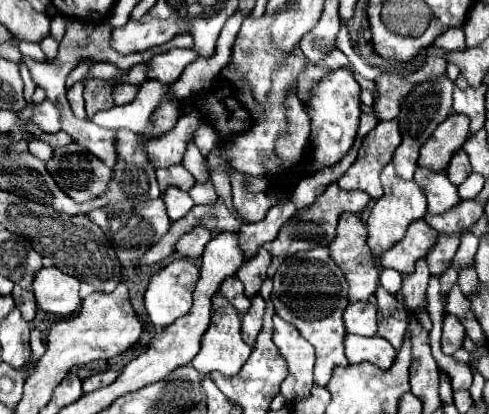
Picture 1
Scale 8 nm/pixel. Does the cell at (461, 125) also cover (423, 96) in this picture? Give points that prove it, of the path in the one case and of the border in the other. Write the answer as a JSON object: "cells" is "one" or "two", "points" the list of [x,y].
{"cells":"two","points":[[418,166],[421,147],[435,132],[437,125],[449,117],[452,112]]}

